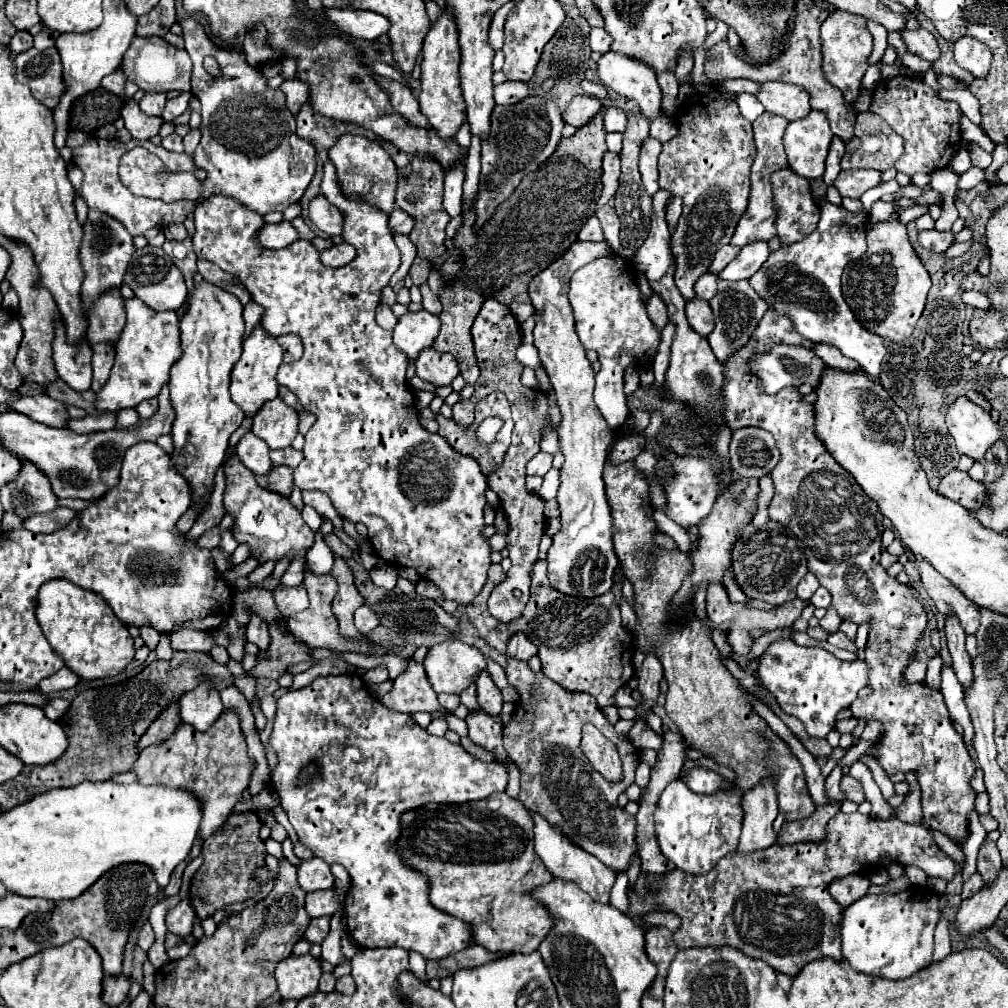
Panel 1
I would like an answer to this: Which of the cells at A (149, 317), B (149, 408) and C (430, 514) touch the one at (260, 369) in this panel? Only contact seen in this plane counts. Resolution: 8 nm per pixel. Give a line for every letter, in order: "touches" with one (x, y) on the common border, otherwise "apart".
A: apart
B: apart
C: touches (266, 331)

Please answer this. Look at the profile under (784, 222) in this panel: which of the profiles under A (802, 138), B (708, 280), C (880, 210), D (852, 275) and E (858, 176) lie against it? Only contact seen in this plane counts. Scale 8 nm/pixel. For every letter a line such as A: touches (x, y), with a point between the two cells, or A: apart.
A: touches (797, 173)
B: apart
C: apart
D: apart
E: apart

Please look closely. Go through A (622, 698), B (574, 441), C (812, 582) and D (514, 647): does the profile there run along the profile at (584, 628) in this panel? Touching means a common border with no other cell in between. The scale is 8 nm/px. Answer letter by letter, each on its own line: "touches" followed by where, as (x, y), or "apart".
A: touches (616, 691)
B: touches (566, 593)
C: apart
D: touches (525, 635)

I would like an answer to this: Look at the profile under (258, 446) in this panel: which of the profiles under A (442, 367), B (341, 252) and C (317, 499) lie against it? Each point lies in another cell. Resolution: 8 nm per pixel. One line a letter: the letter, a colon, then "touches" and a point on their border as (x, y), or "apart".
A: apart
B: apart
C: apart

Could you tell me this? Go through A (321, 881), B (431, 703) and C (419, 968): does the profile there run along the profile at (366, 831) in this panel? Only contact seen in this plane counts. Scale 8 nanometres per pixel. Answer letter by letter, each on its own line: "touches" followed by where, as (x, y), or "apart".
A: touches (323, 860)
B: touches (394, 709)
C: touches (419, 953)

